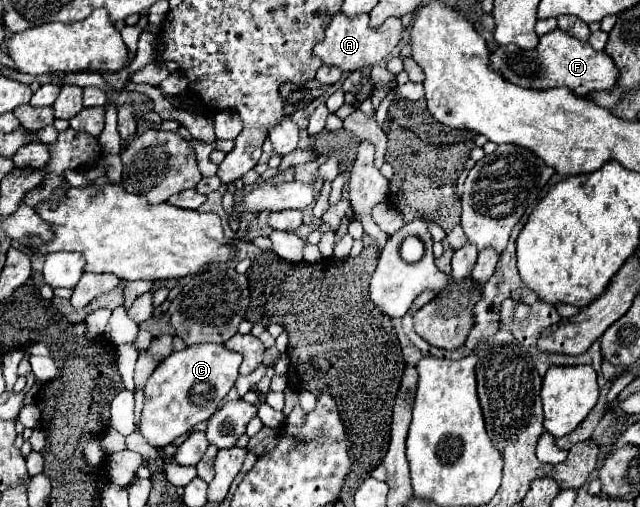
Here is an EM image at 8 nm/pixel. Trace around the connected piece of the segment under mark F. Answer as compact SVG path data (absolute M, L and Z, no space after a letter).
M562 30L544 34L538 46L528 52L512 44L498 46L498 50L492 52L490 62L494 70L498 70L506 80L510 80L516 86L536 88L536 90L566 86L578 96L586 96L598 90L610 92L618 86L618 78L620 78L620 70L616 68L614 60L606 52L596 52L588 42L576 40L574 36L564 34Z

